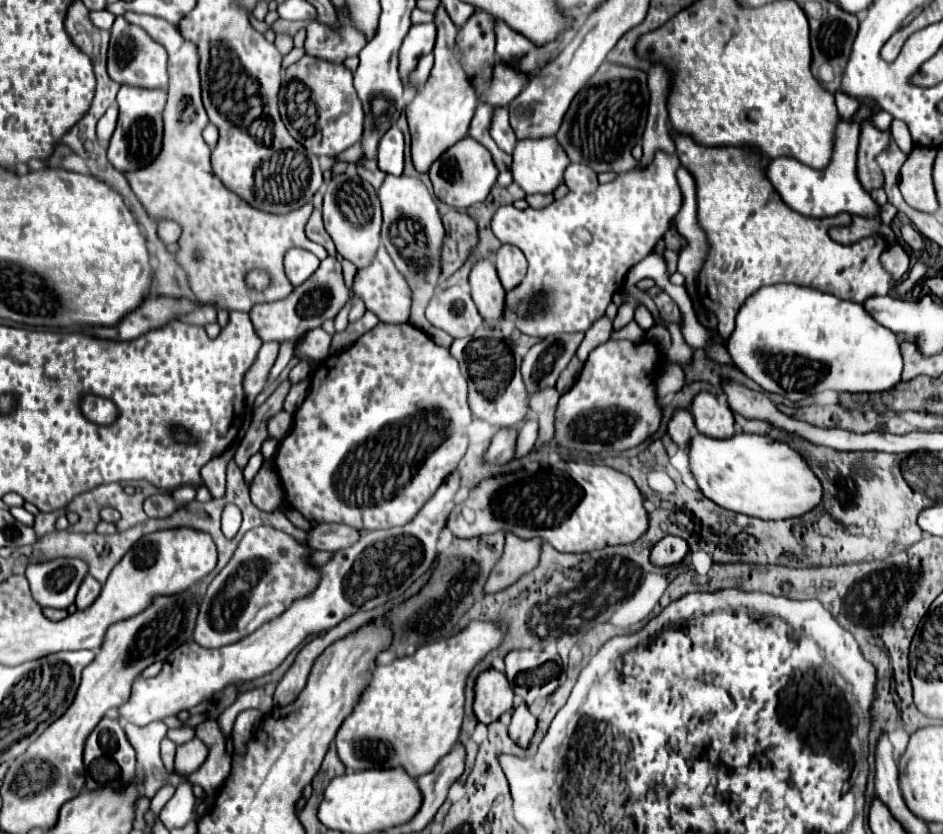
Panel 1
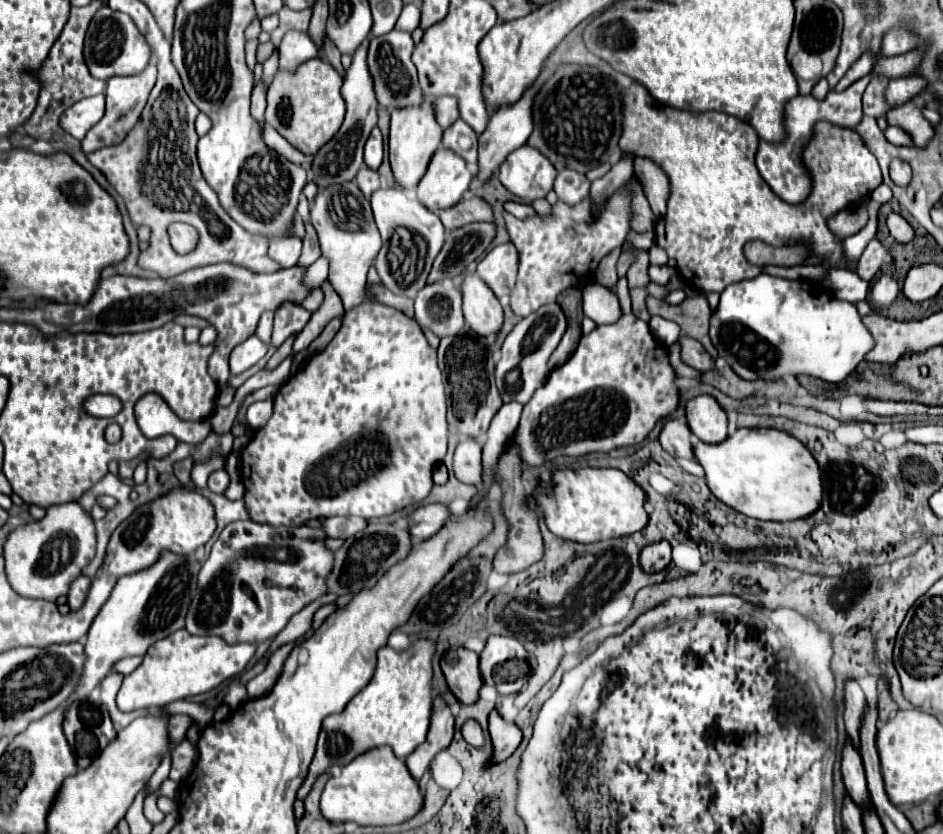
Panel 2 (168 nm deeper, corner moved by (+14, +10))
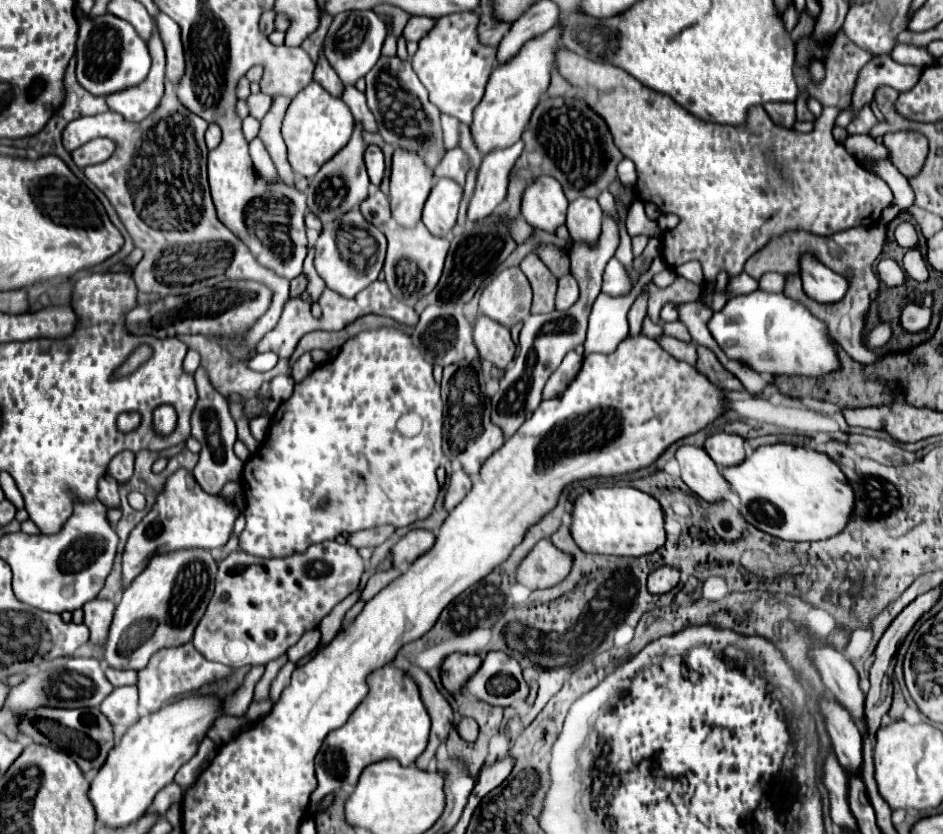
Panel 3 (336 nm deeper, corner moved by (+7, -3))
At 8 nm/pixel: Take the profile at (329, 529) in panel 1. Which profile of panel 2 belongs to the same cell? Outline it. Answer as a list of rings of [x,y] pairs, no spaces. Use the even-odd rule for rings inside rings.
[[[329,517],[323,521],[323,531],[329,537],[341,537],[349,539],[355,533],[363,531],[367,527],[367,521],[363,517]]]

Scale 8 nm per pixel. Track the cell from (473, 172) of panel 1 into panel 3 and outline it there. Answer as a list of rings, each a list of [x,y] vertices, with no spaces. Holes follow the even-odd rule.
[[[438,178],[422,212],[422,222],[436,236],[446,236],[456,224],[464,188],[450,178]]]

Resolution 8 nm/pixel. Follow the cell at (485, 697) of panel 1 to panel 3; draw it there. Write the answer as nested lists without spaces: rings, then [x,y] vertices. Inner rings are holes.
[[[450,654],[442,664],[442,684],[444,688],[456,696],[464,690],[464,682],[476,674],[478,666],[482,664],[480,656],[470,654]]]

